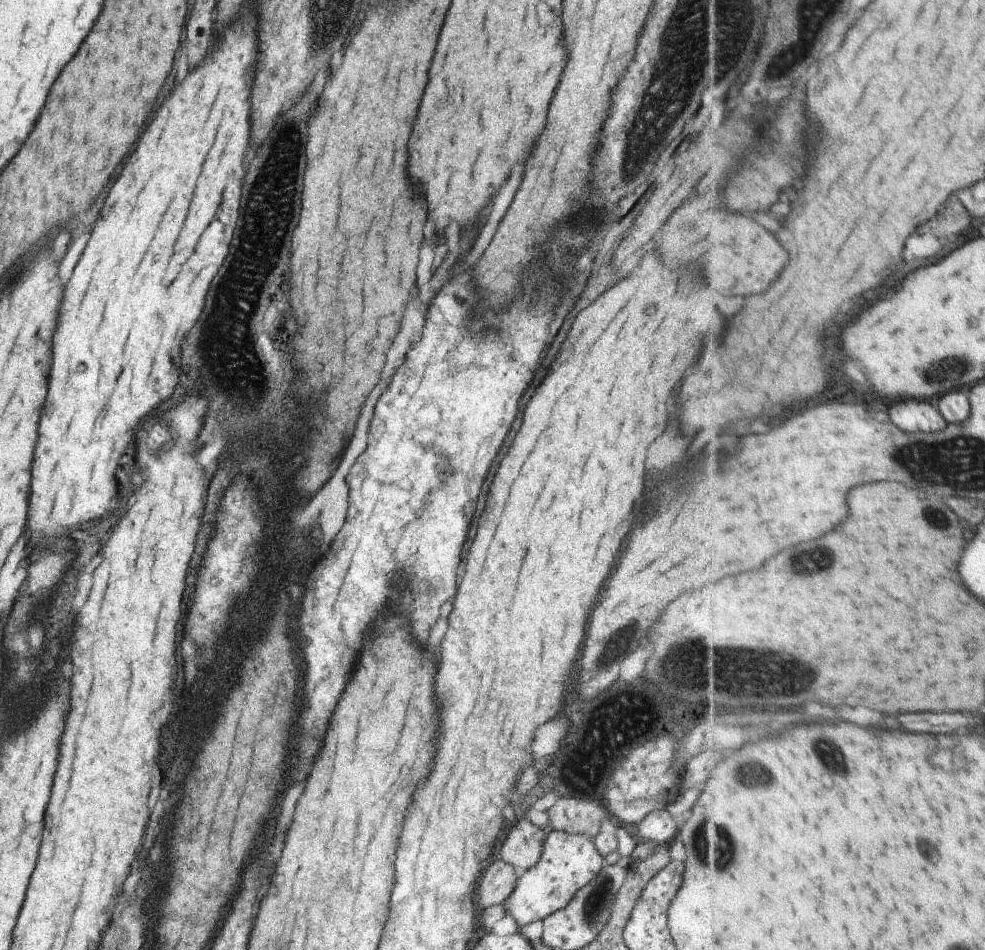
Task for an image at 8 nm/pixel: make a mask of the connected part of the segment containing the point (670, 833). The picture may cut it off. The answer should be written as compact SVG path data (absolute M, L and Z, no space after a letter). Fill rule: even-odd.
M670 809L654 810L637 824L637 837L654 844L674 844L678 829L679 822Z

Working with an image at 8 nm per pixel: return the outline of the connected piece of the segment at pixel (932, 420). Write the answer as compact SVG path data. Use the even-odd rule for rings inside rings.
M901 400L891 406L891 420L907 432L937 432L947 428L947 420L931 402Z

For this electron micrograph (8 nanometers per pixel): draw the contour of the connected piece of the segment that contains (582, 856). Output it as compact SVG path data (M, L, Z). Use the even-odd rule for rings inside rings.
M550 831L543 838L540 859L516 880L514 889L503 902L505 914L510 914L517 928L543 920L567 903L603 866L603 858L595 850L592 837L585 833Z

